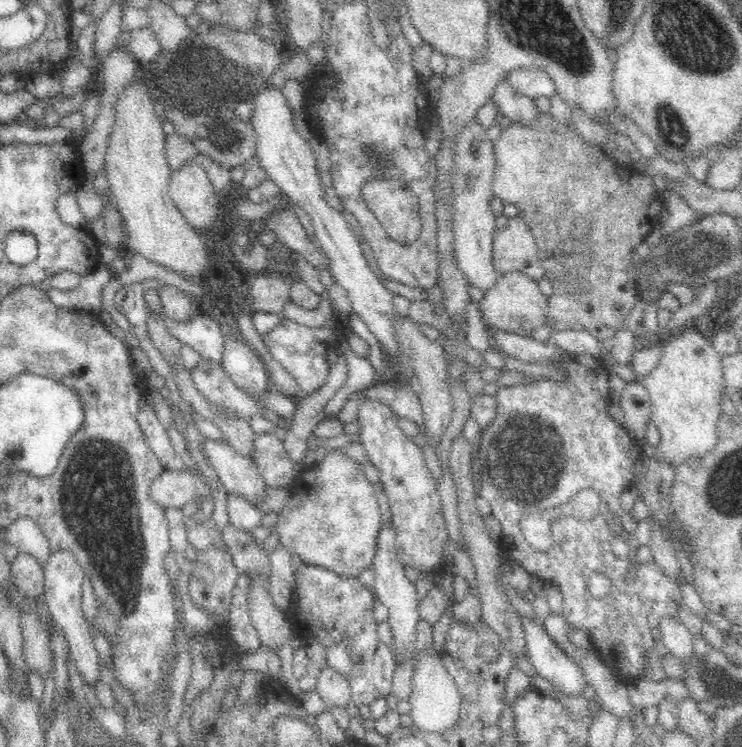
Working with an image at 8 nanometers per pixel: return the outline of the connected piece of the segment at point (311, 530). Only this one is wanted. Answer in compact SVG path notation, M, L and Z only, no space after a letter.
M341 448L328 452L324 460L310 472L312 475L300 476L300 480L306 484L304 504L287 504L277 515L277 524L274 526L279 534L279 542L288 548L294 557L301 562L331 570L342 578L358 578L363 570L372 569L380 542L378 538L383 528L382 512L374 484L365 479L356 469L357 466L358 462L346 458L341 453Z

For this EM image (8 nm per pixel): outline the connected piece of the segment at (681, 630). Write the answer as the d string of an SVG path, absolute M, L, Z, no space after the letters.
M662 615L656 627L660 631L660 641L677 660L684 660L694 650L693 634L678 617Z

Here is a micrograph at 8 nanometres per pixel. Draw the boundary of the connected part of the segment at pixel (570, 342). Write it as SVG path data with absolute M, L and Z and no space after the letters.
M572 328L565 331L551 331L543 341L548 346L566 349L569 352L590 354L600 360L601 348L604 347L592 332L582 328Z

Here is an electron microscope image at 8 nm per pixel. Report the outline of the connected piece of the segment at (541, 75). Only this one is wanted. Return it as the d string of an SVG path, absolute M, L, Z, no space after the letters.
M526 67L518 68L518 70L510 72L507 81L514 94L519 94L520 96L537 99L541 96L551 97L555 94L552 80L543 70Z

